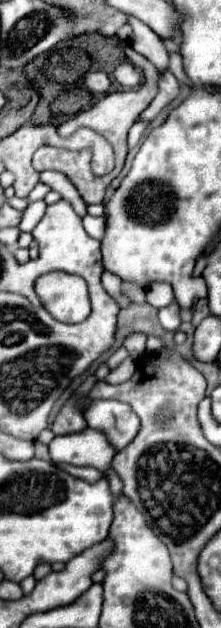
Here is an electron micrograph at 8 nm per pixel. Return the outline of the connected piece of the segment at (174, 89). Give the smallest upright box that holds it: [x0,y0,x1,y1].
[141,71,179,121]

